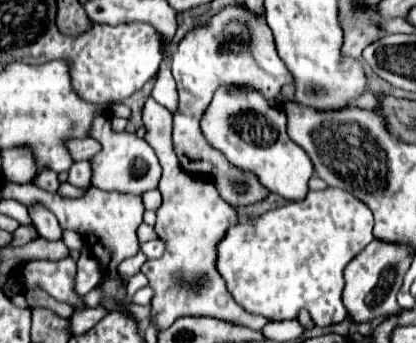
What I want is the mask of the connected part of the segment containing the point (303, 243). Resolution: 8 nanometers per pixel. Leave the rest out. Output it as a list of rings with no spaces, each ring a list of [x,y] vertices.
[[[340,188],[308,192],[304,200],[290,202],[258,218],[230,226],[218,244],[218,274],[226,280],[234,302],[250,314],[262,314],[272,320],[288,320],[296,318],[300,308],[306,308],[316,326],[330,326],[342,322],[346,316],[342,302],[344,268],[374,240],[372,226],[374,218],[370,208],[366,208],[366,204],[350,192]]]

